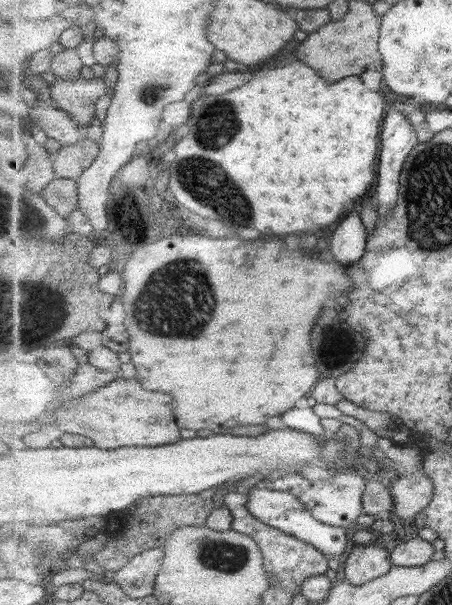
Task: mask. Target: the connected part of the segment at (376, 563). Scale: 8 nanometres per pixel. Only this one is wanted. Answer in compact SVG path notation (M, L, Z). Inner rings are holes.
M380 542L358 544L348 557L344 557L343 564L345 578L359 586L379 576L385 576L394 568L387 548Z

